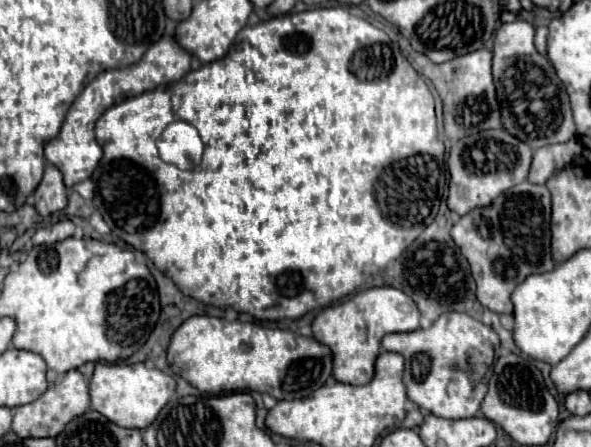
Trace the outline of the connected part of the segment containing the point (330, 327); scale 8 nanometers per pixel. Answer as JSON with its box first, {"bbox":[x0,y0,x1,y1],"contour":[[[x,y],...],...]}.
{"bbox":[313,287,419,385],"contour":[[[373,287],[355,293],[343,303],[321,309],[315,317],[313,339],[327,345],[333,353],[333,377],[349,385],[365,385],[373,377],[373,363],[379,355],[381,337],[387,333],[419,329],[419,311],[403,291],[393,287]]]}

